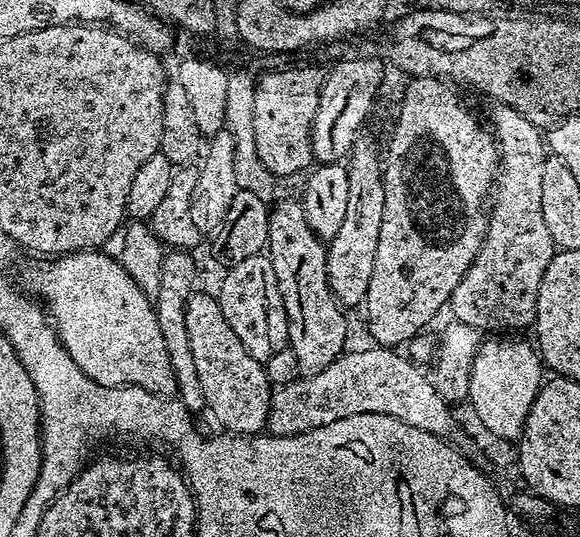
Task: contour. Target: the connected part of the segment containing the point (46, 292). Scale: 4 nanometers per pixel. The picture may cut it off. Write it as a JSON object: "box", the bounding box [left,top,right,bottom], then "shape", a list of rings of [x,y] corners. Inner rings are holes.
{"box":[23,249,175,396],"shape":[[[99,249],[70,251],[67,255],[39,261],[43,263],[29,268],[23,275],[26,290],[41,301],[64,349],[85,377],[103,387],[140,387],[150,395],[174,396],[175,373],[169,361],[169,349],[165,349],[165,337],[161,337],[161,325],[157,325],[152,300],[134,283],[118,258],[103,253]]]}

